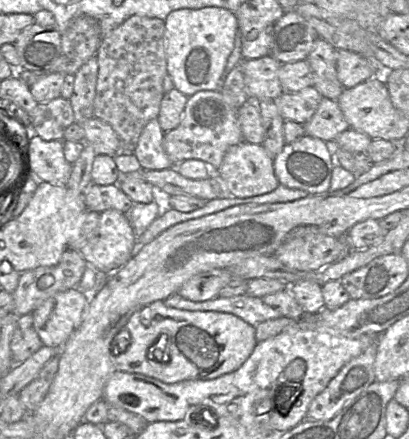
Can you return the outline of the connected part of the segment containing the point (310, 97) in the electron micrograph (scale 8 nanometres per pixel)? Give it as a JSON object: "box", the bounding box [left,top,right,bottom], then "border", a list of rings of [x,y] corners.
{"box":[274,87,322,124],"border":[[[313,87],[298,92],[283,92],[274,102],[284,120],[305,124],[317,110],[322,95]]]}

